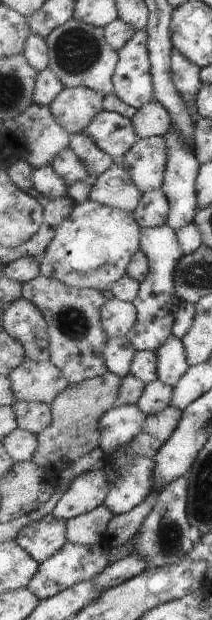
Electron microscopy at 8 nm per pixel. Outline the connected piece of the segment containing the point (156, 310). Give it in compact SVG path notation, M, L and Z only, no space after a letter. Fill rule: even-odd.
M164 225L161 227L142 228L142 249L148 254L152 270L150 271L150 278L142 283L142 290L134 304L138 309L138 322L131 330L129 339L137 346L139 351L150 350L158 352L162 345L166 344L172 336L175 336L175 322L177 318L178 308L182 306L182 298L177 295L176 284L176 266L180 264L180 260L184 258L185 254L182 250L178 233L170 226Z

